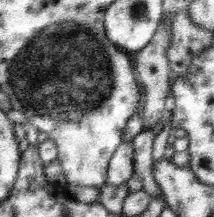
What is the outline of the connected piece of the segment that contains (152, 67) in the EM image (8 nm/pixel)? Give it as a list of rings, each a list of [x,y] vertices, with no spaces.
[[[162,20],[162,28],[158,30],[148,46],[136,52],[135,72],[138,72],[139,82],[143,84],[144,101],[143,112],[139,115],[142,121],[145,122],[145,129],[153,129],[158,132],[163,128],[164,123],[161,123],[161,117],[165,108],[167,108],[167,96],[172,96],[171,91],[174,90],[175,71],[170,67],[170,60],[167,57],[167,47],[171,47],[171,28],[167,24],[167,20]]]

